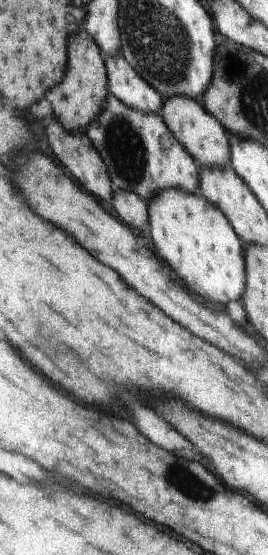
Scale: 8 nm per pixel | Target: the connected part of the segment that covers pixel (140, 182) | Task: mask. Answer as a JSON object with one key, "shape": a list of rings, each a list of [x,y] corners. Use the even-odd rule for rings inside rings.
{"shape":[[[108,94],[99,114],[84,130],[107,163],[114,190],[135,192],[148,203],[160,191],[179,188],[194,193],[201,174],[192,155],[180,144],[160,114],[129,108],[117,96]]]}

